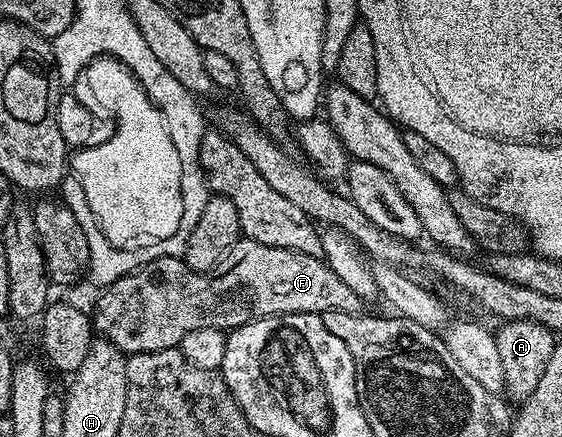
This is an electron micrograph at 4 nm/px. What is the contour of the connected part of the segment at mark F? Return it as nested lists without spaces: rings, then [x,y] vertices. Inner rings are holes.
[[[237,240],[228,253],[210,272],[190,270],[188,263],[179,256],[163,256],[146,262],[128,275],[118,278],[118,282],[107,285],[96,300],[96,312],[91,313],[95,331],[103,339],[109,340],[117,350],[125,354],[138,352],[160,352],[175,348],[190,334],[190,330],[218,328],[231,330],[240,328],[267,316],[285,316],[299,312],[326,314],[330,310],[357,312],[362,302],[334,270],[321,257],[302,254],[294,250],[282,250],[278,246],[262,246],[262,242]]]

